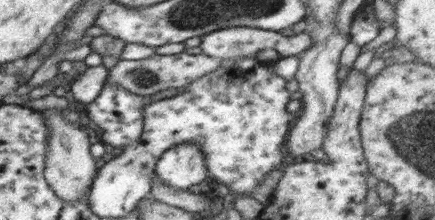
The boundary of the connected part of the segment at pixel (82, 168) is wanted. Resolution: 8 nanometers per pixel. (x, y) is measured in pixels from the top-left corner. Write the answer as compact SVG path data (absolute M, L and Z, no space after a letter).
M42 109L38 112L45 116L48 126L48 149L44 157L44 177L50 189L64 203L76 203L87 199L90 188L100 164L90 152L90 140L87 134L78 127L64 119L61 113L55 113L55 109Z

